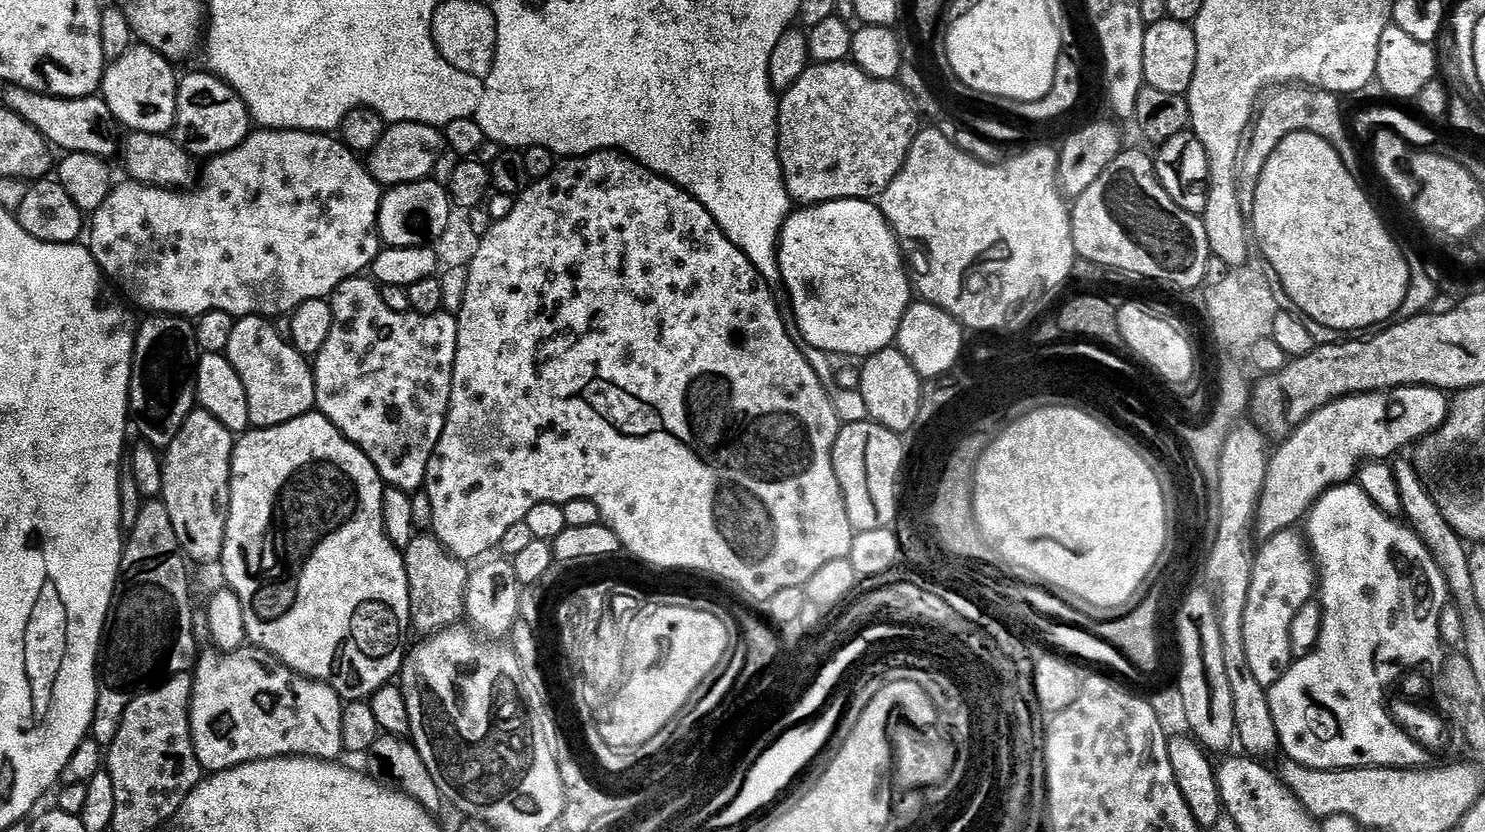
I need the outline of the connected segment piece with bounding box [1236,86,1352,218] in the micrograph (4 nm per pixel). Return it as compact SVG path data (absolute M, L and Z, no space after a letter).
M1284 86L1269 96L1271 97L1265 105L1264 103L1261 105L1253 121L1237 169L1238 202L1245 218L1250 218L1254 212L1254 196L1257 193L1258 178L1261 177L1266 162L1278 148L1279 142L1282 142L1283 138L1289 137L1292 132L1312 133L1316 137L1330 142L1343 156L1350 155L1352 150L1344 128L1344 120L1338 102L1339 97L1335 93L1311 89L1307 86Z

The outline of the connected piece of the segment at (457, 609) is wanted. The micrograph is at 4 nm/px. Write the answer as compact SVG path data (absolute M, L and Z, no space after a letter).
M432 534L415 536L408 548L403 549L402 555L410 590L408 615L411 627L424 632L420 634L431 634L459 625L466 616L469 565L456 559Z

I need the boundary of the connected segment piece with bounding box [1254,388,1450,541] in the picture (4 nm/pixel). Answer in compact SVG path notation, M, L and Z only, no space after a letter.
M1392 388L1389 392L1363 392L1360 396L1344 396L1318 410L1285 439L1289 440L1276 453L1271 453L1266 480L1260 490L1260 500L1256 503L1254 515L1258 530L1260 526L1259 539L1266 541L1274 534L1295 529L1296 523L1299 520L1301 523L1307 517L1324 493L1340 484L1349 483L1365 462L1387 461L1400 454L1395 452L1402 451L1407 444L1415 445L1430 433L1437 432L1448 416L1449 403L1449 397L1439 388Z

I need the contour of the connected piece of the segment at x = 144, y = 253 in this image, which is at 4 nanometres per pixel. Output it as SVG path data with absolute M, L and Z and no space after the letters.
M256 130L248 135L248 137L246 137L234 150L223 152L220 156L211 157L205 164L208 165L205 166L204 173L200 176L200 185L198 185L193 192L184 192L188 190L173 190L171 188L152 188L149 184L138 184L135 182L123 182L124 184L117 183L115 187L113 187L111 194L106 198L106 202L102 202L102 206L98 206L98 210L91 213L90 223L86 228L86 247L88 251L92 253L94 262L100 267L100 271L104 273L105 277L107 277L111 283L113 280L113 282L124 291L125 298L123 297L123 299L127 301L129 305L137 304L138 307L145 308L145 313L159 314L161 316L199 318L205 316L208 312L222 310L226 314L230 314L233 318L239 318L241 316L277 318L276 316L284 315L284 317L287 317L289 314L295 312L298 306L302 306L306 302L310 302L311 300L323 300L331 297L332 291L334 291L339 284L359 277L361 273L363 273L360 271L362 271L363 268L365 271L365 269L371 265L372 261L375 260L376 255L382 251L382 241L379 235L377 235L378 229L376 227L376 219L380 213L380 198L382 195L381 185L377 184L372 176L369 175L365 165L362 163L361 157L353 152L352 149L344 145L344 143L338 142L335 135L322 132L293 132L291 130Z

